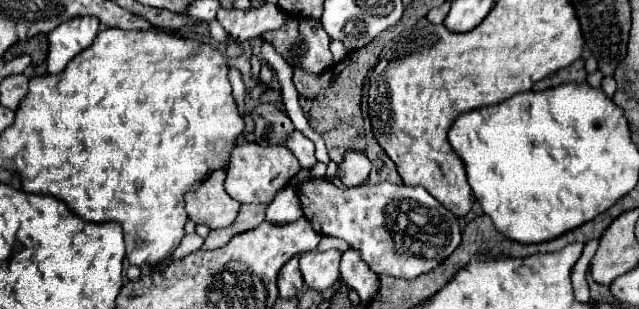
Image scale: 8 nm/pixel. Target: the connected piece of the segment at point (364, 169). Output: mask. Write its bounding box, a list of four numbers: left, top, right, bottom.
[338,151,372,187]

